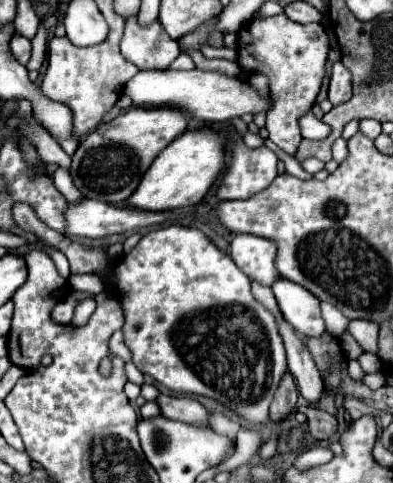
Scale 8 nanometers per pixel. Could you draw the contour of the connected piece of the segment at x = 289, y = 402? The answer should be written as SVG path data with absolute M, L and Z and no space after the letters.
M286 371L286 377L282 377L278 391L274 393L274 399L270 405L270 417L274 421L284 419L290 411L296 409L296 399L298 399L298 389L296 389L294 377L290 375L290 371Z

